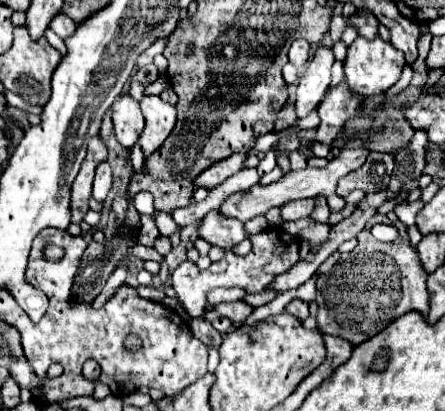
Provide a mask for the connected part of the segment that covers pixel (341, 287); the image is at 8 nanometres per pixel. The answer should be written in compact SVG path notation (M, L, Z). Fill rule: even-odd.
M365 229L359 233L357 247L351 255L341 259L343 261L337 261L329 273L317 277L317 329L321 333L343 337L359 345L407 311L415 309L427 315L427 271L419 261L417 249L411 247L407 233L401 233L393 243L379 243L373 241L371 233Z

